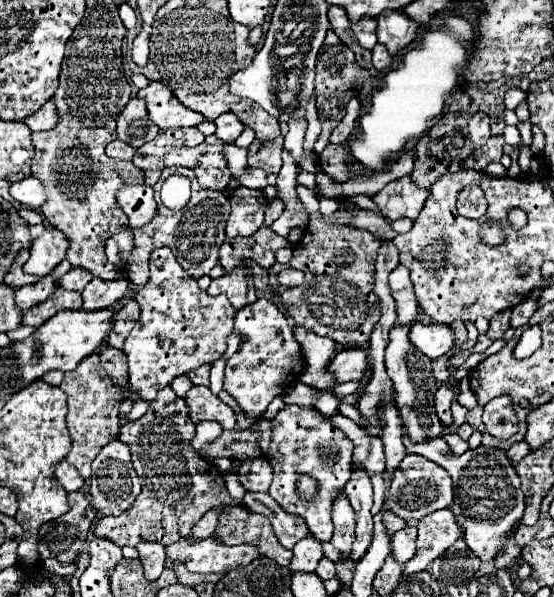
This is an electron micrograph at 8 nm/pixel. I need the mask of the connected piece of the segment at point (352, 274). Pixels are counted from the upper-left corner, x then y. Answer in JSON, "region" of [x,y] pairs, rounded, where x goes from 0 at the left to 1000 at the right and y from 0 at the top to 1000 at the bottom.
{"region":[[[540,308],[534,320],[560,365],[545,404],[531,414],[523,447],[552,454],[552,471],[538,484],[513,484],[495,467],[495,457],[505,454],[505,441],[498,441],[487,447],[487,477],[505,491],[520,528],[549,551],[588,561],[625,581],[664,581],[671,551],[686,531],[675,491],[675,437],[690,404],[668,387],[592,374],[576,355],[569,320]]]}

